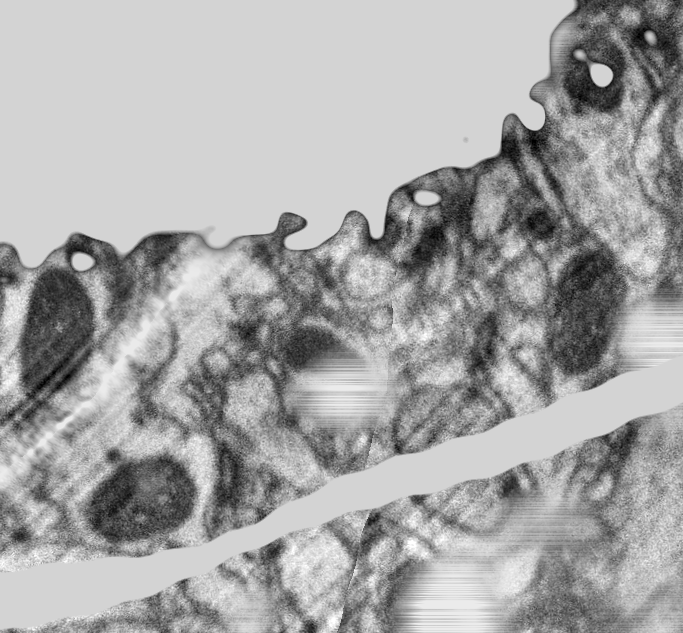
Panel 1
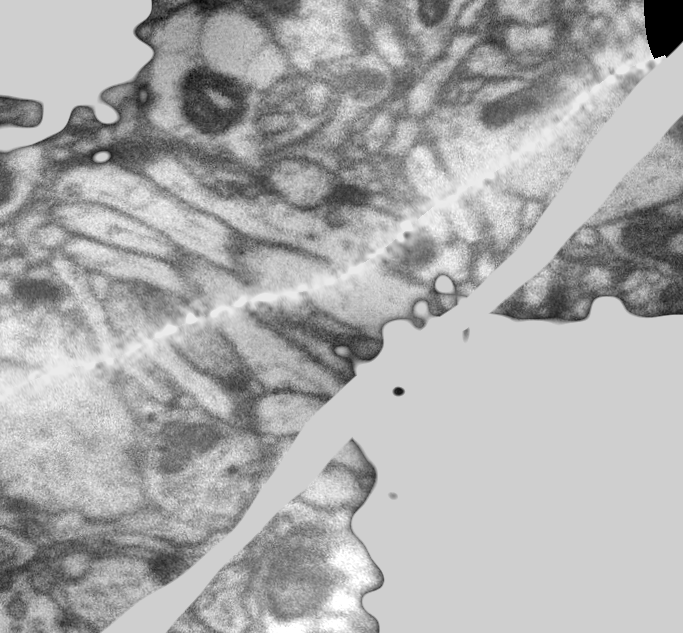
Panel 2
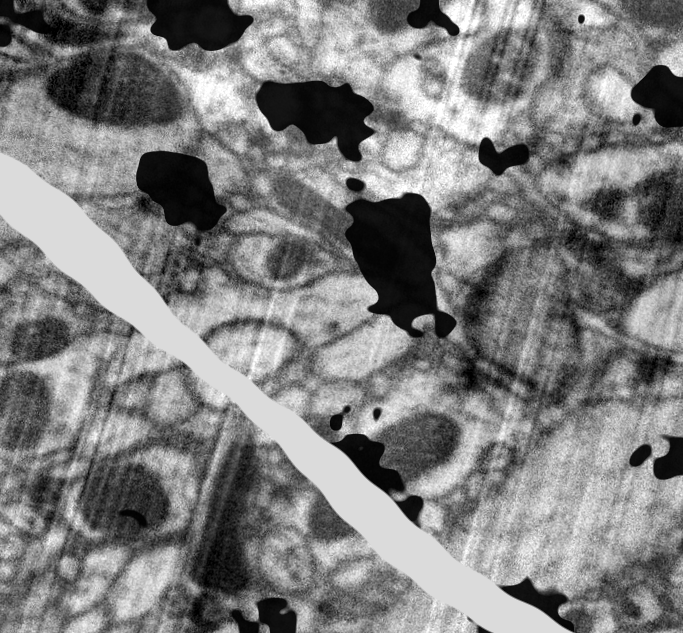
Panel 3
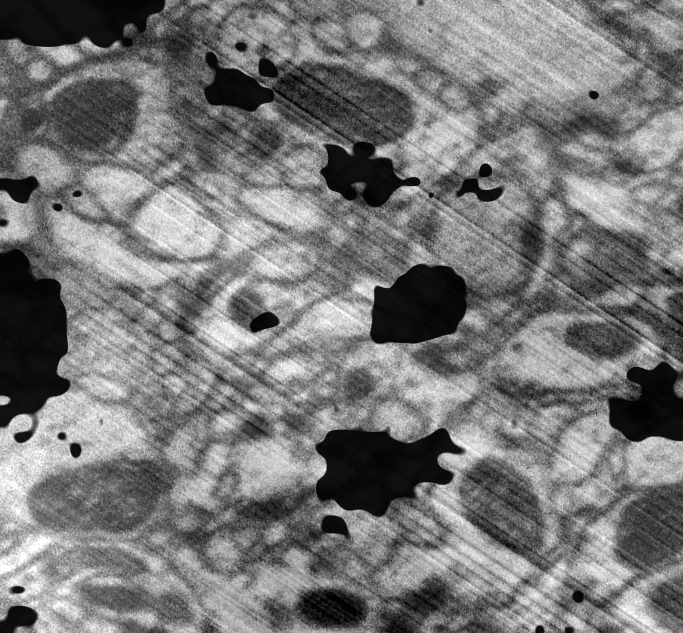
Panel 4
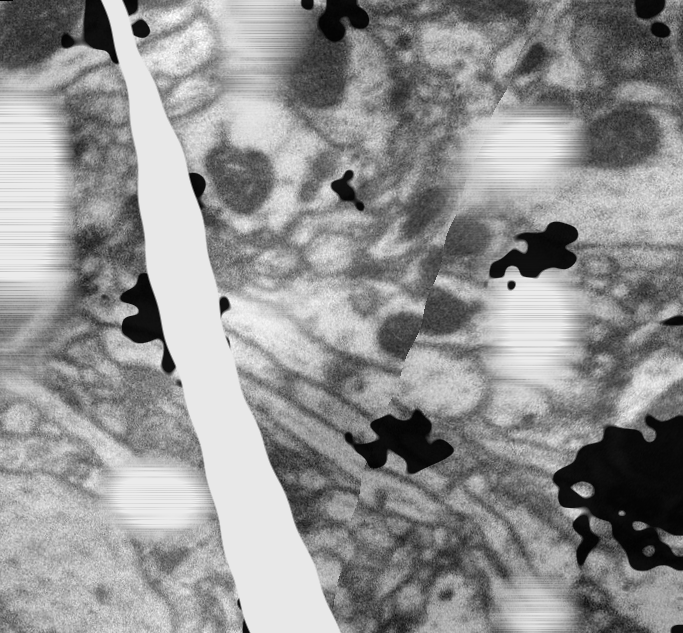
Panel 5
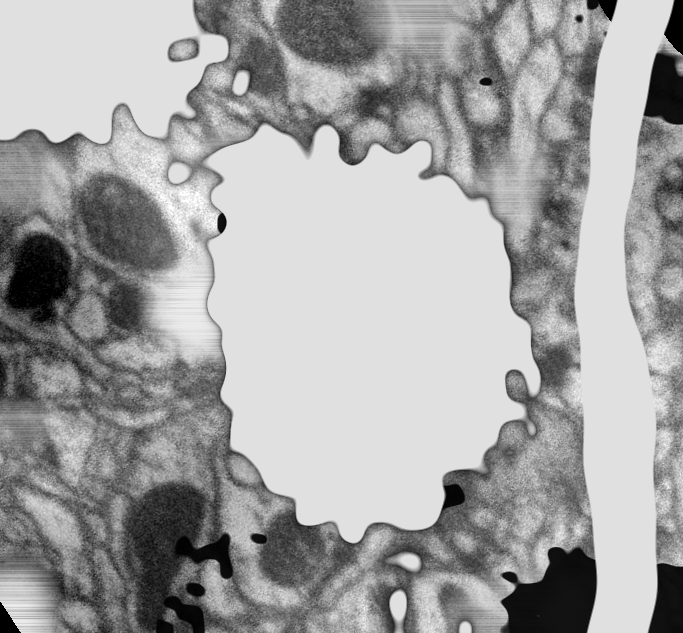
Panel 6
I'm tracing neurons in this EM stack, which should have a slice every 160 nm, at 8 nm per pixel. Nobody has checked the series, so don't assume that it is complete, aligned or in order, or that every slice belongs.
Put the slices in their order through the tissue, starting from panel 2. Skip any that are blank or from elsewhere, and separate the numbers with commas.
2, 5, 6, 3, 4, 1

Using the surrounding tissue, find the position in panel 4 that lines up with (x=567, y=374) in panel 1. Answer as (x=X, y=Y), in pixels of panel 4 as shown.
(x=411, y=112)

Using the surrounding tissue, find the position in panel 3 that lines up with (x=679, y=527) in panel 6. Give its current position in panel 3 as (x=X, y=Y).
(x=631, y=385)

